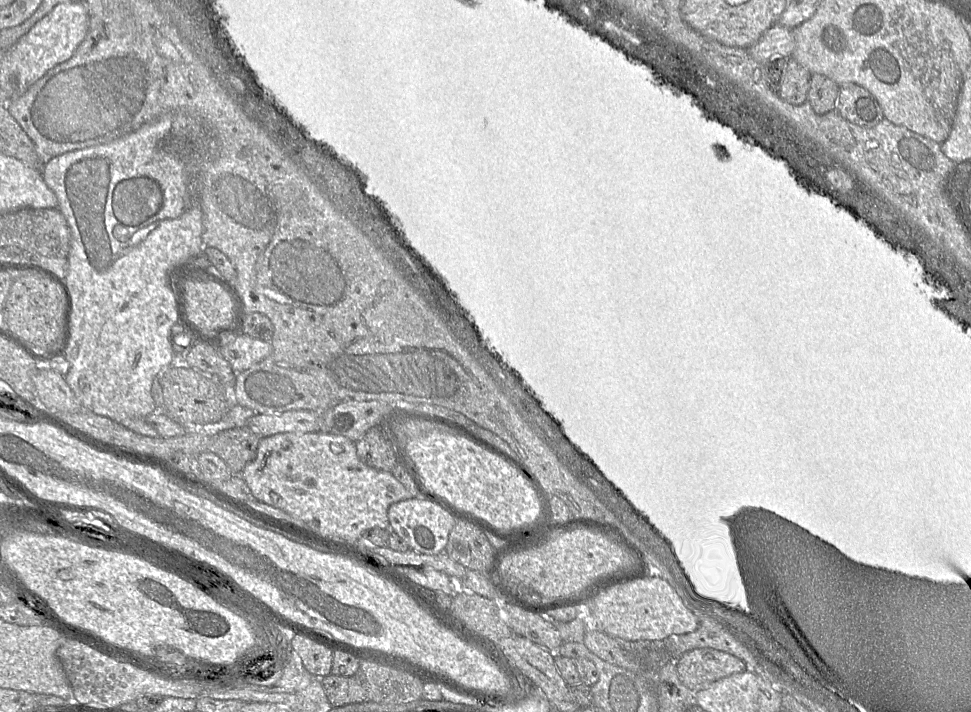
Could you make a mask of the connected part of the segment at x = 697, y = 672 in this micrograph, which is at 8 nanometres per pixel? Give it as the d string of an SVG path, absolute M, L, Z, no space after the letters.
M711 648L694 649L677 659L678 675L693 692L744 671L746 665L741 659Z

